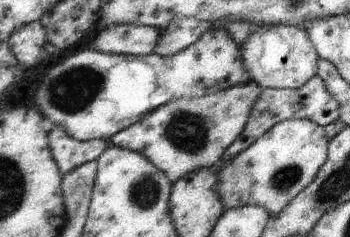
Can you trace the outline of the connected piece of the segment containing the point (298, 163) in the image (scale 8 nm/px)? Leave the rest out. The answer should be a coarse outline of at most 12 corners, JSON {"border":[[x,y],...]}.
{"border":[[284,120],[218,164],[224,211],[276,217],[316,179],[329,141]]}

